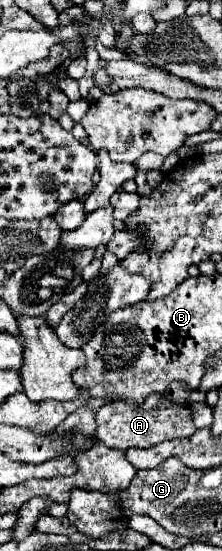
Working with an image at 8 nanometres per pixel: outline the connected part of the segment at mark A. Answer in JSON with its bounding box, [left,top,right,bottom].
[95,395,197,451]

